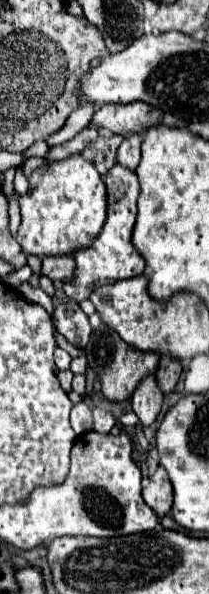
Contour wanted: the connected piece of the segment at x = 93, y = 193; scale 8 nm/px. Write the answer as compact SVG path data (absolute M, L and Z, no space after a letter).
M74 154L66 160L52 162L30 176L30 190L24 196L20 196L20 212L22 212L22 224L18 228L16 240L26 254L34 254L34 256L72 254L78 248L90 246L104 226L104 220L106 220L104 180L94 168L94 164L84 160L82 154Z

